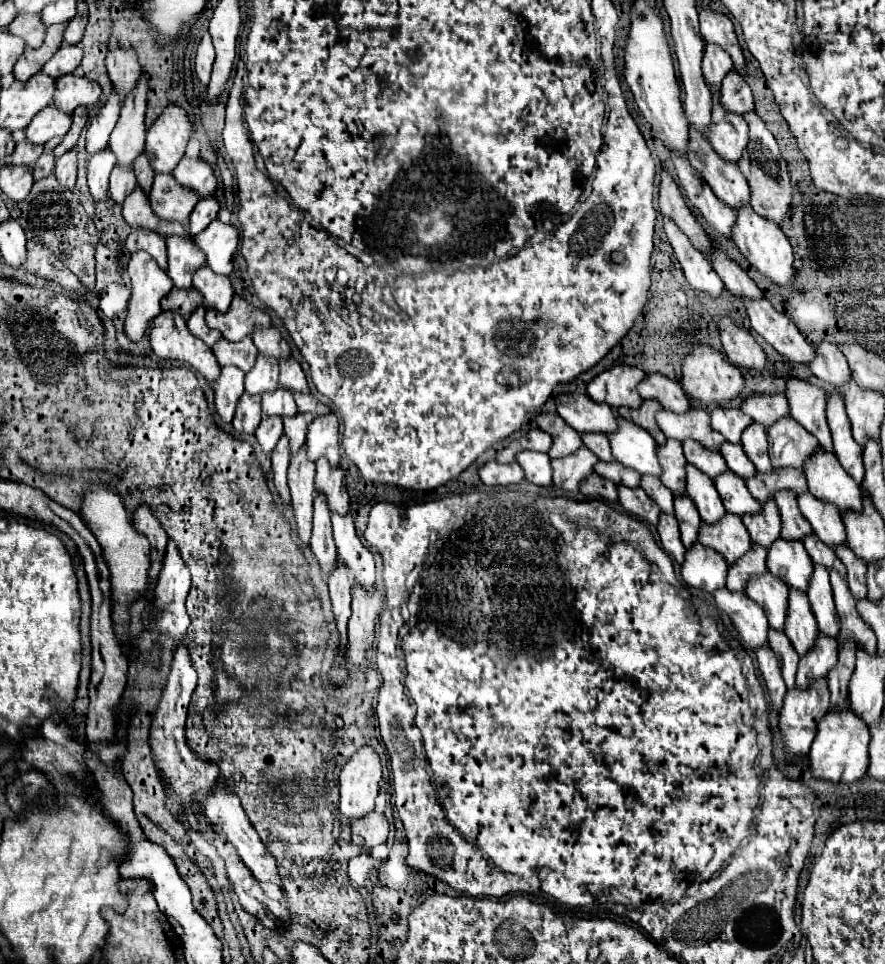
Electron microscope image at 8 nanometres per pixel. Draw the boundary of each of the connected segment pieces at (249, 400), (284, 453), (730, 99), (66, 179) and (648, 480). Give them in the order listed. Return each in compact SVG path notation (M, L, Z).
M244 394L238 402L236 408L236 416L232 420L232 426L236 432L246 432L246 434L254 434L258 424L262 420L260 414L260 398L258 396L248 396Z
M282 436L278 446L272 452L272 472L274 472L274 486L276 492L280 496L280 500L284 504L290 504L290 492L288 492L288 484L286 484L286 470L288 470L288 462L290 462L290 452L288 452L288 438Z
M728 72L728 76L722 82L720 102L728 112L734 112L738 116L744 116L746 112L754 110L754 96L746 80L736 72Z
M70 150L66 152L64 156L60 156L56 160L56 166L54 166L54 172L58 182L62 182L62 186L66 188L74 188L74 182L76 182L76 150Z
M642 476L640 488L660 506L662 512L674 514L674 496L672 496L672 492L660 482L660 478L656 478L656 476Z

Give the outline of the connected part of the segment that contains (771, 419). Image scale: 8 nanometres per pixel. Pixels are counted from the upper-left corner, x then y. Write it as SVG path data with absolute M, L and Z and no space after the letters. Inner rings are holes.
M784 394L776 396L752 396L742 404L742 412L746 412L754 422L770 428L780 418L790 416L790 406Z

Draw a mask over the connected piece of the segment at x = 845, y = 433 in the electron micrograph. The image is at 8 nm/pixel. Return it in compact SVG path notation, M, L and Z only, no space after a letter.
M834 394L834 396L828 398L826 414L828 414L830 430L832 430L836 458L840 460L842 468L856 480L856 484L862 484L862 476L864 476L862 448L852 438L850 420L848 420L848 414L844 410L844 402L840 400L838 394Z

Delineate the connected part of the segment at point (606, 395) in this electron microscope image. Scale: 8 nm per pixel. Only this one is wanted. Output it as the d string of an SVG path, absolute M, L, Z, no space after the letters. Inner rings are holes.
M614 366L602 374L598 374L588 384L588 396L594 402L608 404L612 408L628 406L638 408L642 398L638 396L638 384L646 378L646 374L632 366Z

